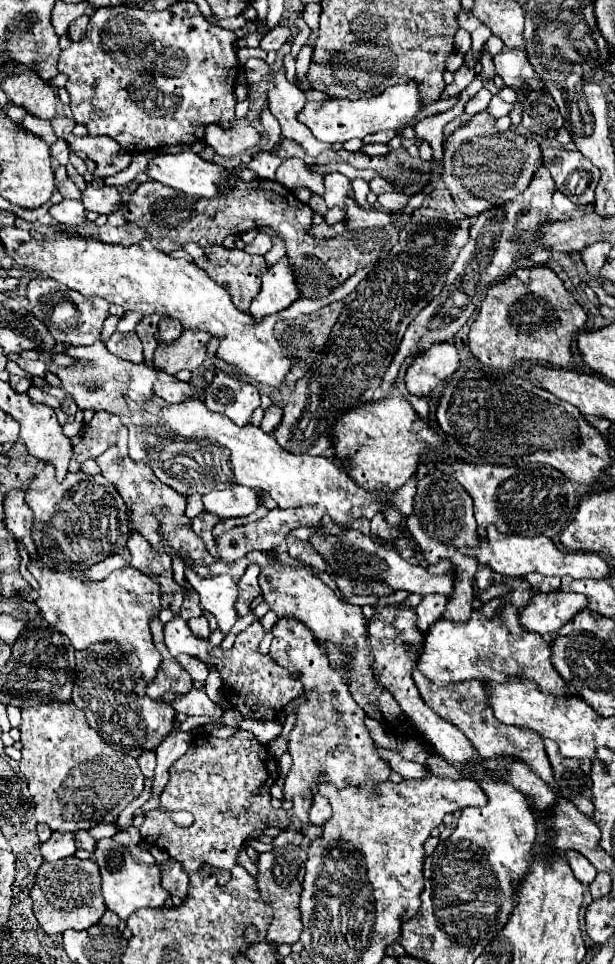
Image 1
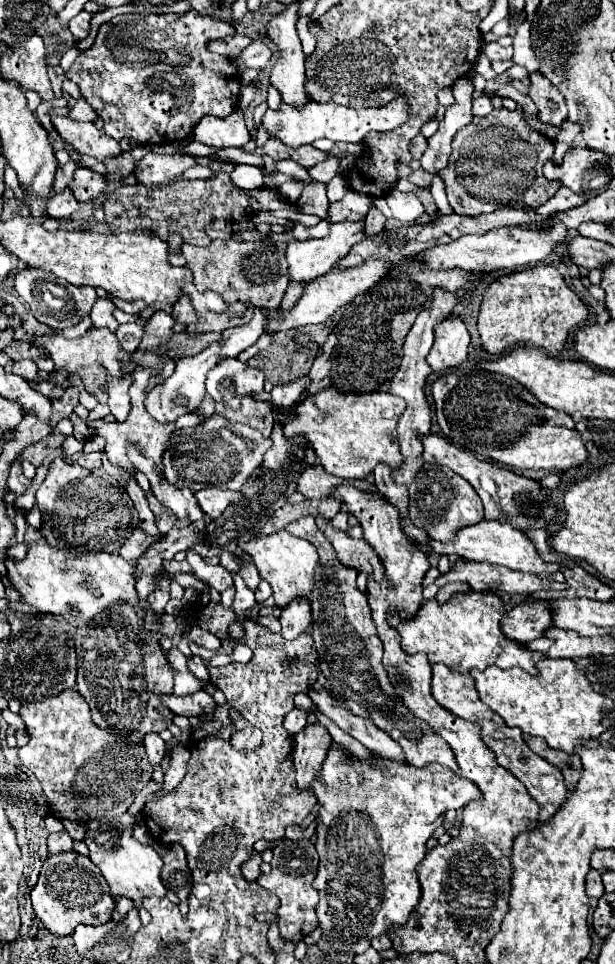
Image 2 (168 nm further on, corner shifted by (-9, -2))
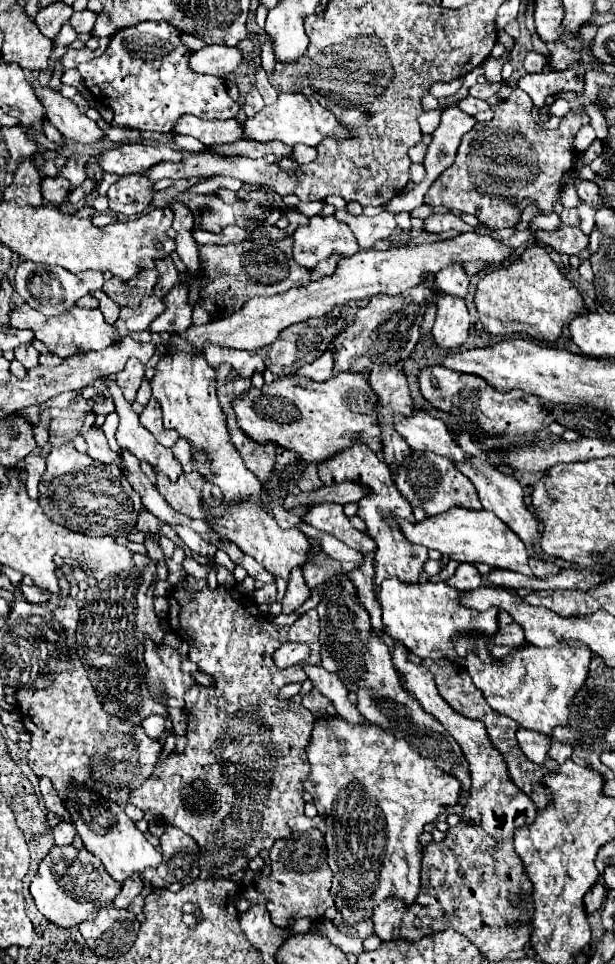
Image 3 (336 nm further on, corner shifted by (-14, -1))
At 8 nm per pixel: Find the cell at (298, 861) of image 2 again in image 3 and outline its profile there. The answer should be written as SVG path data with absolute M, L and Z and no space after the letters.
M310 828L306 832L294 832L288 838L276 840L270 848L272 874L260 876L256 890L268 898L268 912L276 926L286 926L298 918L322 918L324 912L334 906L330 894L330 868L326 862L326 844L320 830Z

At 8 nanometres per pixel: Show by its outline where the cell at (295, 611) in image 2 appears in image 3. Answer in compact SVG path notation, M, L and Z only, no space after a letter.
M298 568L298 570L294 570L294 574L290 574L288 590L286 590L286 596L282 600L282 614L296 612L308 598L310 598L310 588L304 582L302 568Z

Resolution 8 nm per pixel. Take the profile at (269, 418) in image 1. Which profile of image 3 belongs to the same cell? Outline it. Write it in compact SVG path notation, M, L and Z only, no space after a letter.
M328 348L314 364L306 364L302 366L296 376L302 376L302 378L308 378L308 380L314 380L314 382L324 382L332 376L332 350Z

